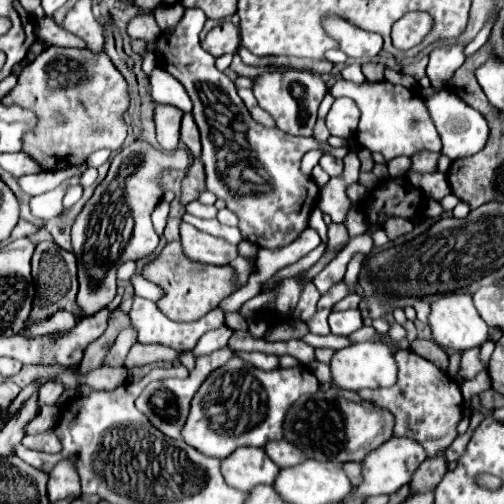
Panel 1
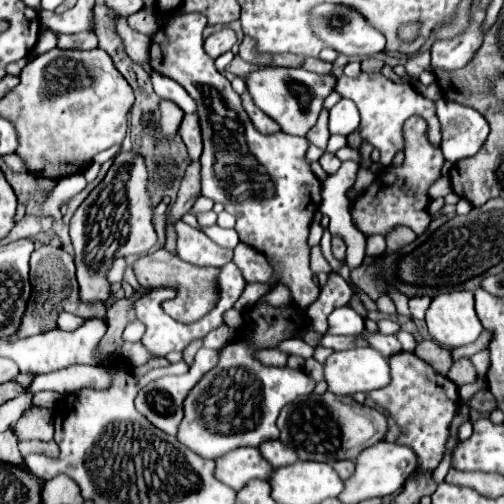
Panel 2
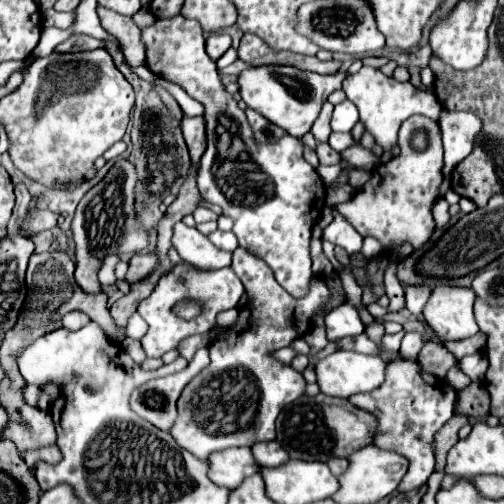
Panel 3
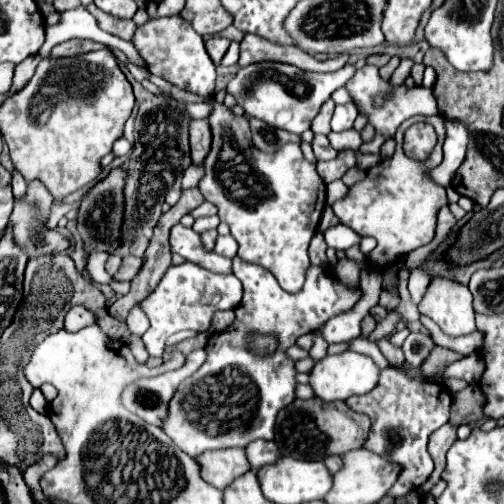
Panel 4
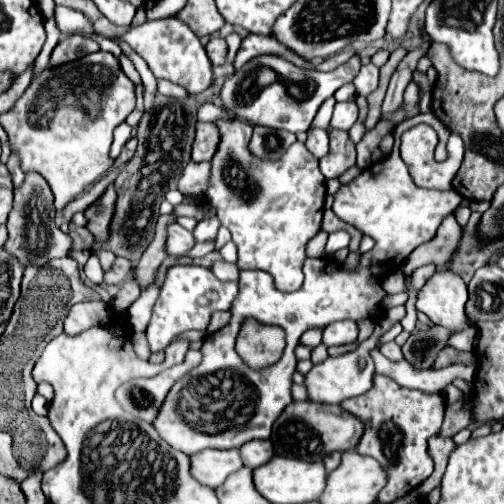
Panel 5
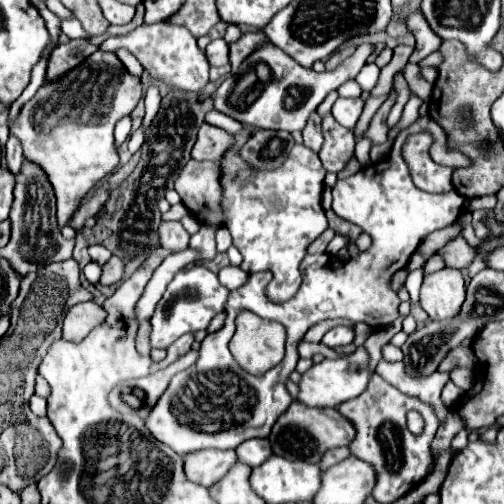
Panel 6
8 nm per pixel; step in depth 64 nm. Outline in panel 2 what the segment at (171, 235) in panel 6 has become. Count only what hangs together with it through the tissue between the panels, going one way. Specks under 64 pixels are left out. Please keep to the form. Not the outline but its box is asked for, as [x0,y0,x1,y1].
[174,220,232,268]

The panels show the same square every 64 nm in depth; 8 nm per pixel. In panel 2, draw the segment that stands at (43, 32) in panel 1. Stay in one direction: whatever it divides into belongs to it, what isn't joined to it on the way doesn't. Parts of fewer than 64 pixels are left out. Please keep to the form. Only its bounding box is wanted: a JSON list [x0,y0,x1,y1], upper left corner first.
[56,32,98,50]

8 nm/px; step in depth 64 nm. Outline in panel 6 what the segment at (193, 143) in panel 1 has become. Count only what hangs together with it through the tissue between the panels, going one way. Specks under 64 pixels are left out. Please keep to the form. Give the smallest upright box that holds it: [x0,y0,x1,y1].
[192,124,232,160]

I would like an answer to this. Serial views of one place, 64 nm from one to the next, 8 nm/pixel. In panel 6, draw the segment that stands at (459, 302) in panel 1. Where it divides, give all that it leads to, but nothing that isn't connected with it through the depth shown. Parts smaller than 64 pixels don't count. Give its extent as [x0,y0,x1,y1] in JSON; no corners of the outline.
[420,268,466,320]

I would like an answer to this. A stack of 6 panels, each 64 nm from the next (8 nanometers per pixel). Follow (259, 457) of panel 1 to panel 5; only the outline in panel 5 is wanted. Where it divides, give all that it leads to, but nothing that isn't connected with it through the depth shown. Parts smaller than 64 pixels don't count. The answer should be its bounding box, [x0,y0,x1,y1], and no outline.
[190,450,244,488]

